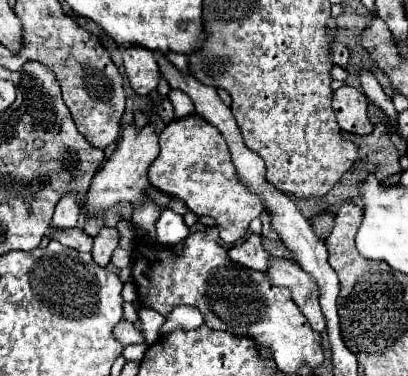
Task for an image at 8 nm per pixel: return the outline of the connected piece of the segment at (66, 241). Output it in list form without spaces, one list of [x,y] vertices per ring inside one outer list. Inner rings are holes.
[[[51,227],[49,239],[59,241],[61,245],[67,245],[77,251],[91,251],[91,245],[93,245],[93,237],[89,237],[83,229],[77,229],[77,227],[73,227],[73,231],[57,231],[57,227]]]

